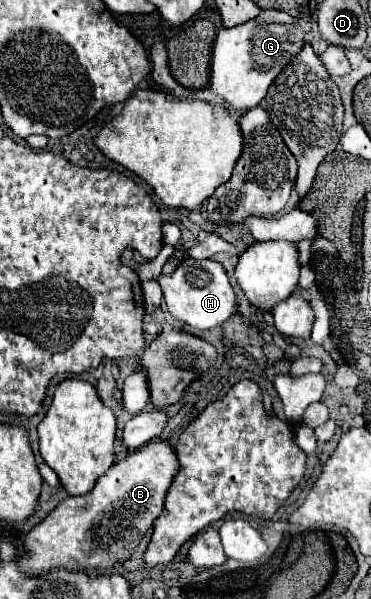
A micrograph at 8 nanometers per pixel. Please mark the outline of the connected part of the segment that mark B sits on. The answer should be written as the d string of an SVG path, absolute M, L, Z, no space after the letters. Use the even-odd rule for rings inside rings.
M152 440L138 452L128 454L124 460L116 462L108 472L104 472L98 478L96 486L90 492L82 496L68 496L26 534L26 554L22 556L20 562L24 572L36 576L46 570L54 570L58 566L70 570L106 570L112 564L118 564L124 558L128 558L134 552L138 538L146 534L146 530L162 512L166 488L170 486L170 480L174 478L176 470L178 460L174 456L174 450L160 440Z

